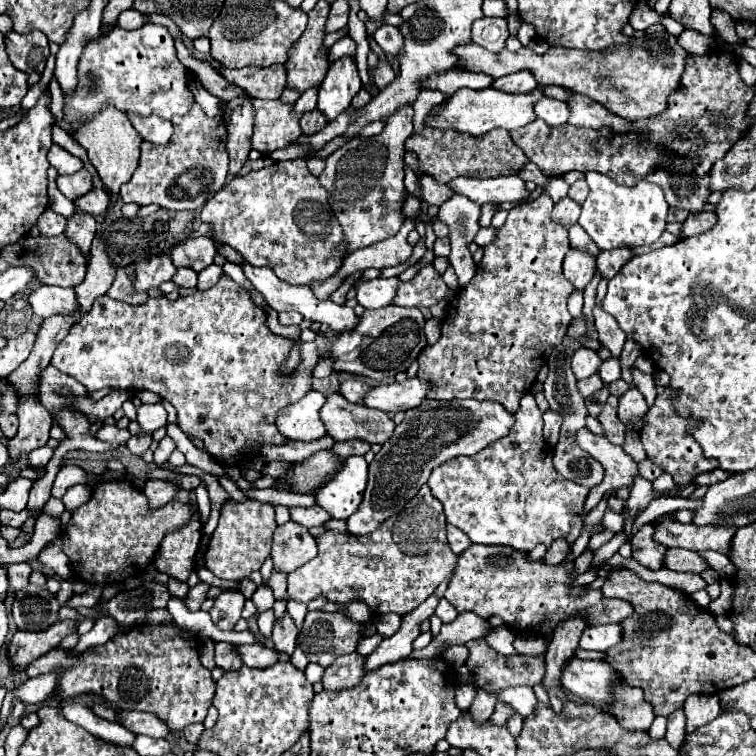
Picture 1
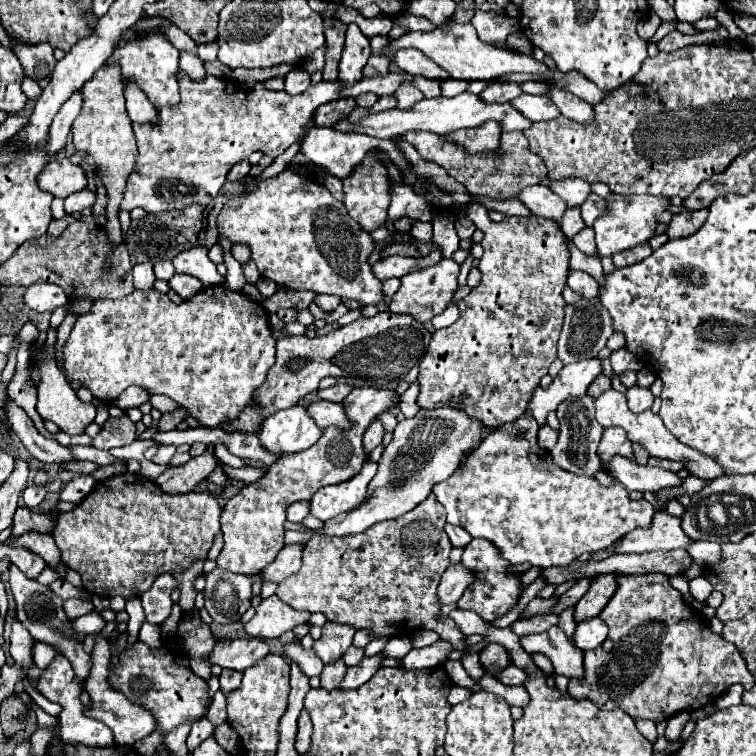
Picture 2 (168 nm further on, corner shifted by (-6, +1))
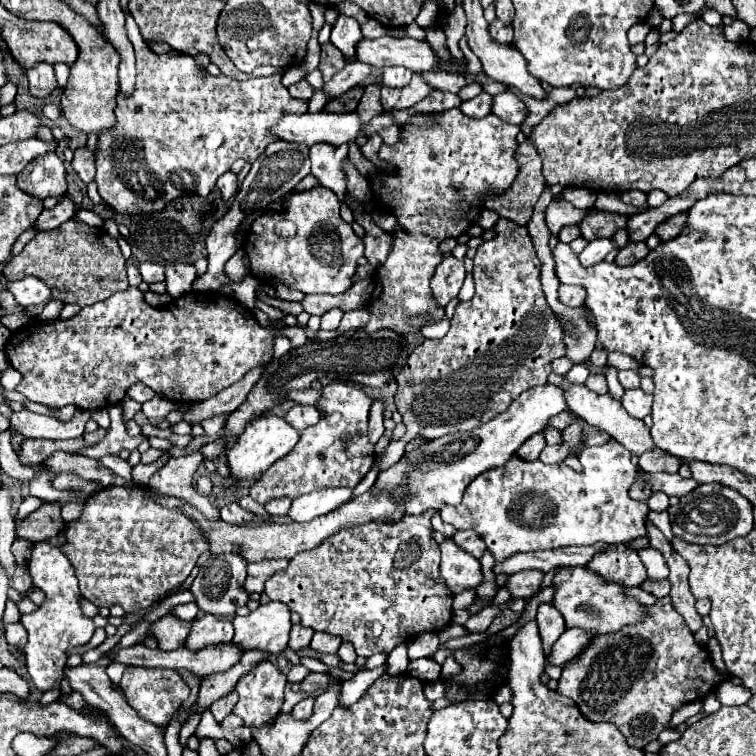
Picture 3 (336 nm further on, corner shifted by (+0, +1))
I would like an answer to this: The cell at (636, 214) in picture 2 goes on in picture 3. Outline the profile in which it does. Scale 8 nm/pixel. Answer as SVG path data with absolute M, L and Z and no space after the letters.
M597 238L597 240L591 240L587 244L587 248L579 254L579 262L583 266L593 266L593 264L599 264L605 260L605 256L615 250L617 244L613 238Z

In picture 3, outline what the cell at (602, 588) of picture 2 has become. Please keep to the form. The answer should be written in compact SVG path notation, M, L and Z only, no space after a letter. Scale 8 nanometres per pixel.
M623 544L611 546L609 550L597 554L587 568L591 572L597 572L597 576L621 584L625 588L629 586L641 586L641 582L647 578L645 566L639 560L639 554L631 548L625 548Z

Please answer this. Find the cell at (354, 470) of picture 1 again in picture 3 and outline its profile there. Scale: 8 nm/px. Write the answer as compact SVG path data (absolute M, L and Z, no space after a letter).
M321 488L293 500L289 508L289 518L295 522L309 522L317 516L329 514L331 510L343 506L353 496L353 488Z

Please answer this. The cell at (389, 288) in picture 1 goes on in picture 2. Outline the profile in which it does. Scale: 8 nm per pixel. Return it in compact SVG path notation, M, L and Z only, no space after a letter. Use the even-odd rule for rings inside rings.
M283 170L275 178L257 182L247 178L247 194L233 196L221 210L217 224L219 234L229 238L233 244L249 244L251 258L257 262L261 276L273 280L281 288L311 290L315 294L335 294L341 298L353 298L365 304L377 304L383 300L381 282L373 276L367 258L371 256L375 242L373 238L347 214L343 202L335 200L333 194L313 176L295 176L291 170ZM233 200L241 200L241 206L233 210Z

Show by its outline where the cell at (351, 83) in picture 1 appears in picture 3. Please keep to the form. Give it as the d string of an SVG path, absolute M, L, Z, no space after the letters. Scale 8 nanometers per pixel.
M339 16L331 30L331 42L343 52L347 64L357 60L357 42L363 38L359 30L359 22L349 16Z

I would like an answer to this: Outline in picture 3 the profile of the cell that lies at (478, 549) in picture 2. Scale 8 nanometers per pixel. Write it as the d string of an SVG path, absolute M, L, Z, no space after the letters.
M459 530L459 532L453 536L453 542L455 542L461 550L473 554L475 558L481 558L481 556L485 554L485 550L487 550L485 542L483 542L473 530Z

